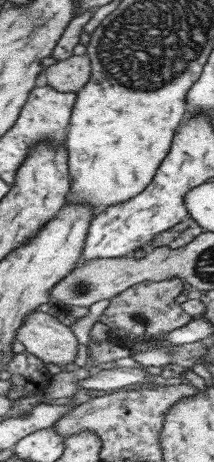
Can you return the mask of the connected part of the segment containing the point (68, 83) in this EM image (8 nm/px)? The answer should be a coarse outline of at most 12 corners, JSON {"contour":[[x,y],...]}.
{"contour":[[86,54],[43,68],[46,85],[77,92],[90,79]]}

